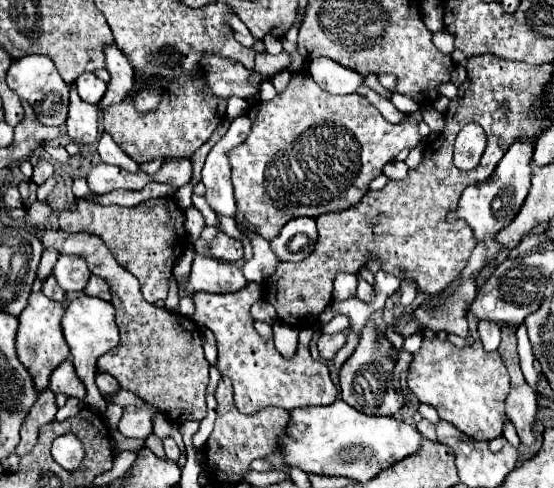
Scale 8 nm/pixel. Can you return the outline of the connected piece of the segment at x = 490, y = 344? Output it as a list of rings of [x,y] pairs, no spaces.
[[[479,321],[477,331],[479,331],[479,339],[481,339],[485,351],[495,351],[495,349],[499,347],[499,341],[501,341],[501,327],[499,327],[497,323]]]

